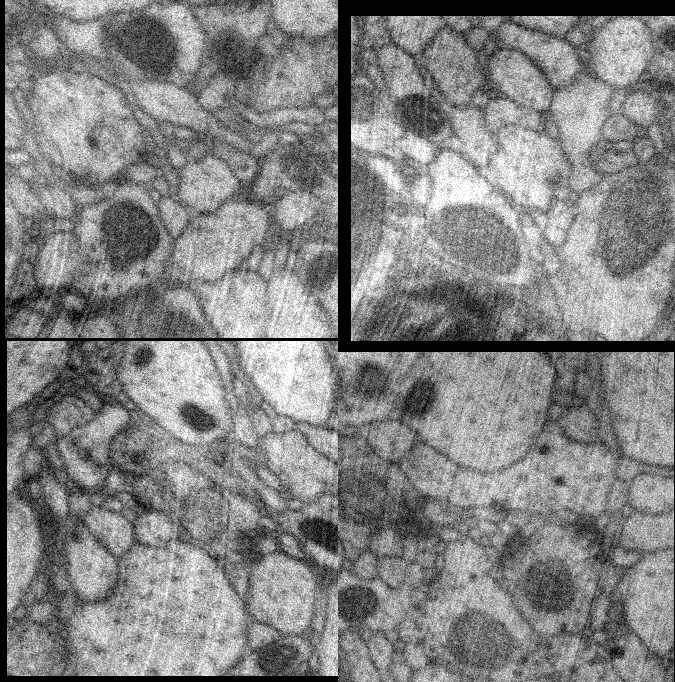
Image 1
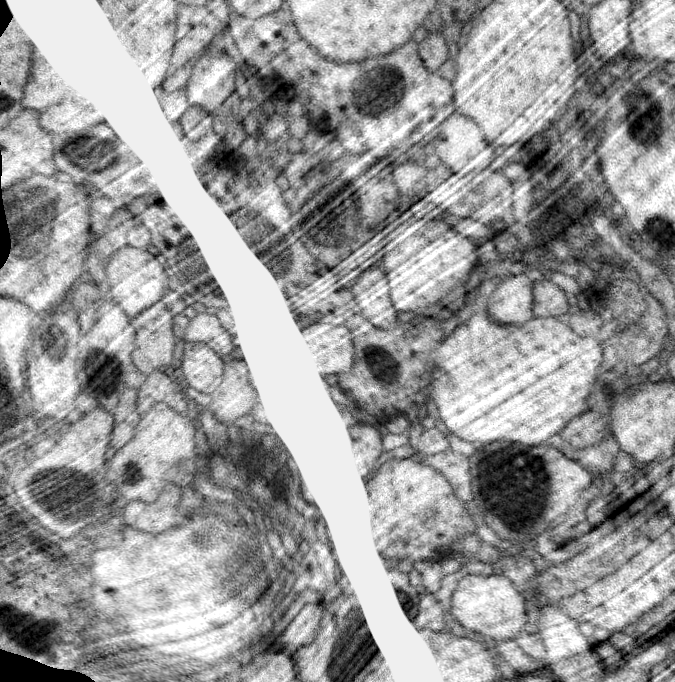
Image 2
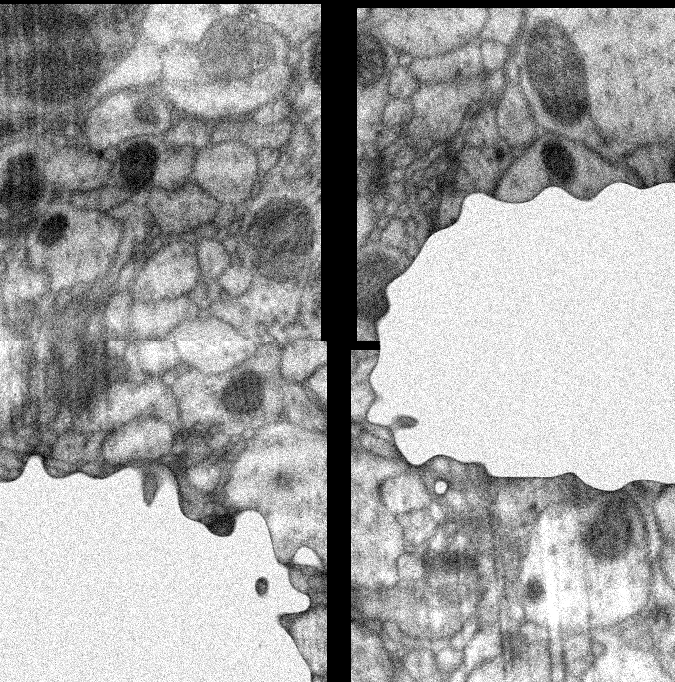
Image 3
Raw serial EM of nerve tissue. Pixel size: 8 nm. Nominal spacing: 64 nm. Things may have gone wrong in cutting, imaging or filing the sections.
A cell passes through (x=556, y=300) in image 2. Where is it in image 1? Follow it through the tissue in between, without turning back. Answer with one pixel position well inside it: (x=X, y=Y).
(x=114, y=529)

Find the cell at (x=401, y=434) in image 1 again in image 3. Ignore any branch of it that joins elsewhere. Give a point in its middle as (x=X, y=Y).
(x=515, y=118)

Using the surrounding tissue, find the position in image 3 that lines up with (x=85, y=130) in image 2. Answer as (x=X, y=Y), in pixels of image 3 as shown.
(x=385, y=45)

